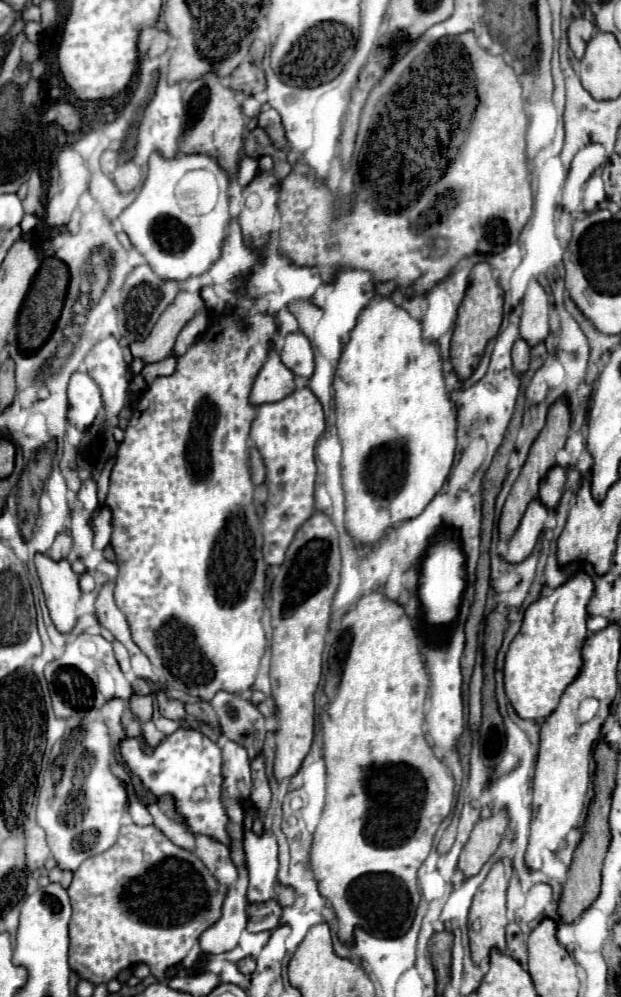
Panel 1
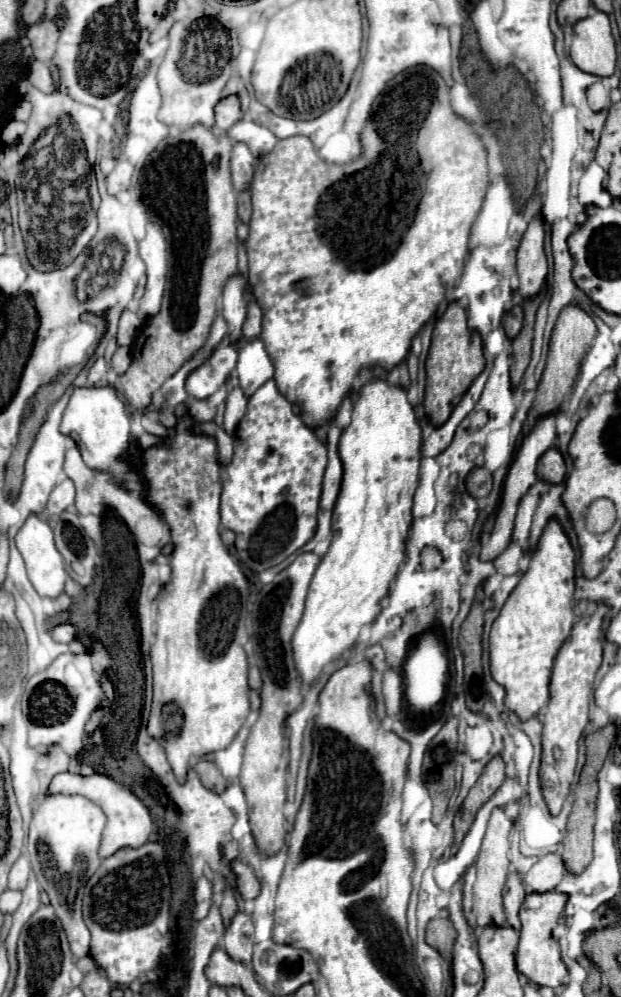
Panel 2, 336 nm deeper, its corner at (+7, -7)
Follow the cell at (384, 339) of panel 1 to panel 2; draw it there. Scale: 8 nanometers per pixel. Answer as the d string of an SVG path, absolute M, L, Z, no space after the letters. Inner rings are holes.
M375 379L359 389L351 423L343 429L339 439L339 457L343 463L343 481L333 507L331 547L311 579L305 613L293 633L293 657L305 683L313 683L327 663L341 657L355 645L361 627L377 617L379 599L389 591L389 585L405 559L405 539L411 527L411 505L419 485L421 427L415 409L407 399L407 391L401 385L391 385L387 379Z

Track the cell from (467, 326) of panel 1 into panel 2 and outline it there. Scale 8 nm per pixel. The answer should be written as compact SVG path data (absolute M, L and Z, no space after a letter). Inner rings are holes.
M449 303L443 317L433 329L433 341L427 357L427 389L425 389L425 411L433 425L441 425L449 419L455 405L467 393L471 381L483 371L483 341L477 331L467 327L467 311L457 303Z

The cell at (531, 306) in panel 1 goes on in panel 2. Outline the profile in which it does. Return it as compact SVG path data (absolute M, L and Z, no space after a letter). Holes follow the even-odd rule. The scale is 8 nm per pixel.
M537 217L529 223L521 245L517 249L517 273L519 273L519 293L523 299L539 295L545 275L547 275L547 259L543 251L545 227Z

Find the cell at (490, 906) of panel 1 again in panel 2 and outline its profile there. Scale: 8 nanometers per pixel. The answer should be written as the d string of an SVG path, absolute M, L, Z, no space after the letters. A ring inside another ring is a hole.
M495 809L489 819L489 827L481 845L481 853L477 859L477 881L473 885L473 917L477 927L485 925L503 925L505 923L505 913L503 913L503 885L507 881L507 867L509 867L509 831L511 831L511 821L505 817L503 809Z

